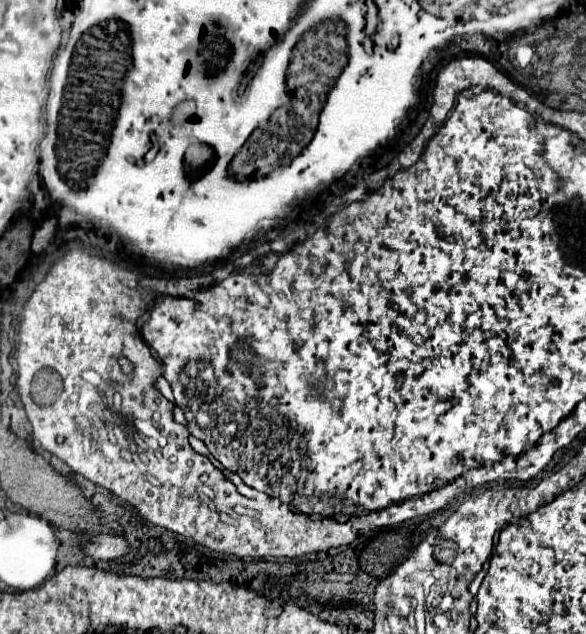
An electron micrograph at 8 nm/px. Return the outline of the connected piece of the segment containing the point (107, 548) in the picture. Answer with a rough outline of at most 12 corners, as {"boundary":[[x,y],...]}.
{"boundary":[[115,535],[89,541],[85,553],[93,559],[119,559],[129,551]]}

